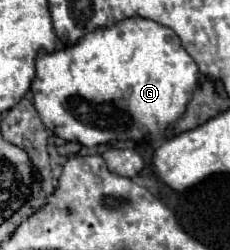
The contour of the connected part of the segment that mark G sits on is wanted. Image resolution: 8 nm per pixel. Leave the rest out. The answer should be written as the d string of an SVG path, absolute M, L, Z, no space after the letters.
M133 17L133 19L123 19L121 23L117 23L113 27L105 27L105 29L97 29L93 33L87 33L73 47L65 47L65 49L55 51L55 53L43 53L41 51L37 57L37 77L31 85L31 91L33 91L33 101L37 107L37 113L49 131L53 131L55 135L59 135L65 141L75 141L75 143L81 143L85 147L97 147L97 145L105 145L107 141L127 141L127 139L139 141L139 139L145 139L145 135L151 141L163 139L163 135L167 133L167 125L171 125L177 117L183 115L183 111L185 111L185 107L193 95L193 87L197 83L199 83L199 69L197 69L195 61L187 55L187 51L181 47L179 37L165 25L159 25L159 23L149 21L149 19Z

